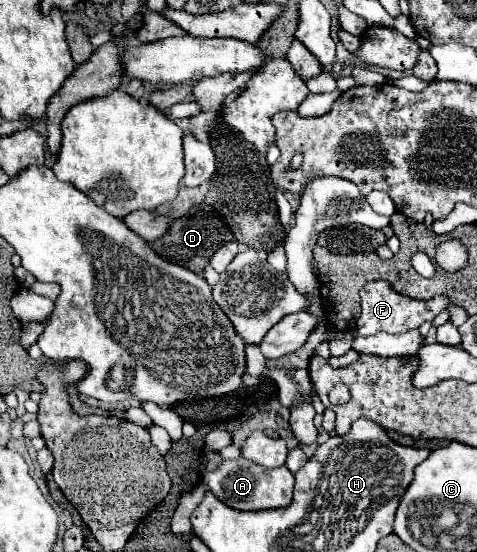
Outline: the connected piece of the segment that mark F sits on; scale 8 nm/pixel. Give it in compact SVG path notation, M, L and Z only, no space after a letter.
M371 281L361 289L361 315L353 329L355 335L377 335L379 331L387 333L405 333L417 329L425 321L433 321L443 309L447 309L447 297L433 297L429 301L417 301L411 297L403 297L395 293L385 281Z

